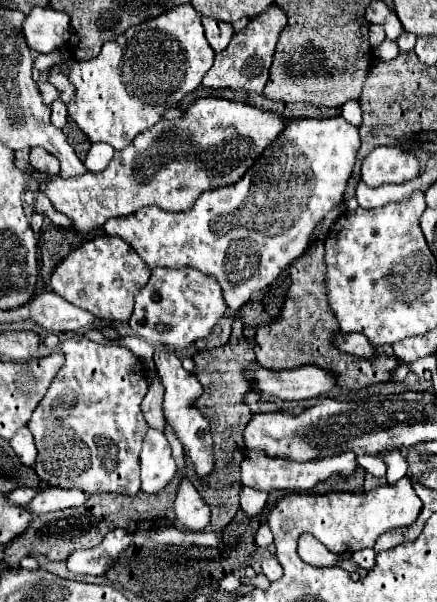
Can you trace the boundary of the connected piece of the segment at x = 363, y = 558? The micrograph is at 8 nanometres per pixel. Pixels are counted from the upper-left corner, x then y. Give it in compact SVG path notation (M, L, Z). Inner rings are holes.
M360 549L360 551L352 553L352 559L360 567L364 567L366 571L370 571L370 567L374 567L374 563L376 563L376 551L374 549Z

